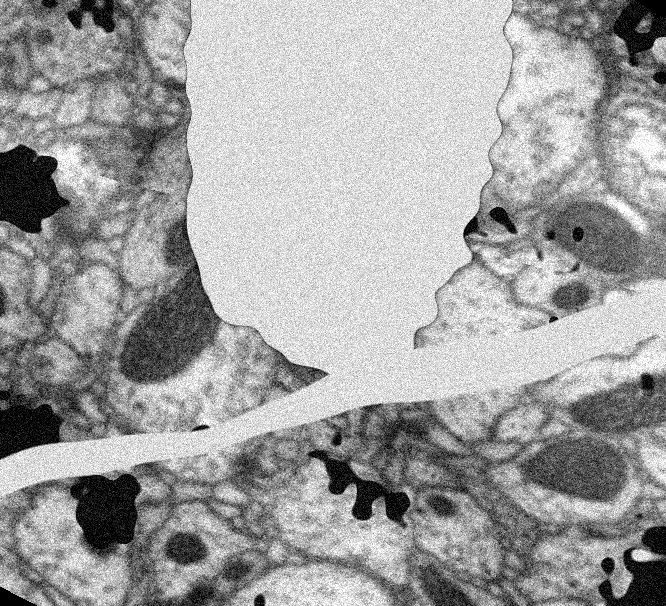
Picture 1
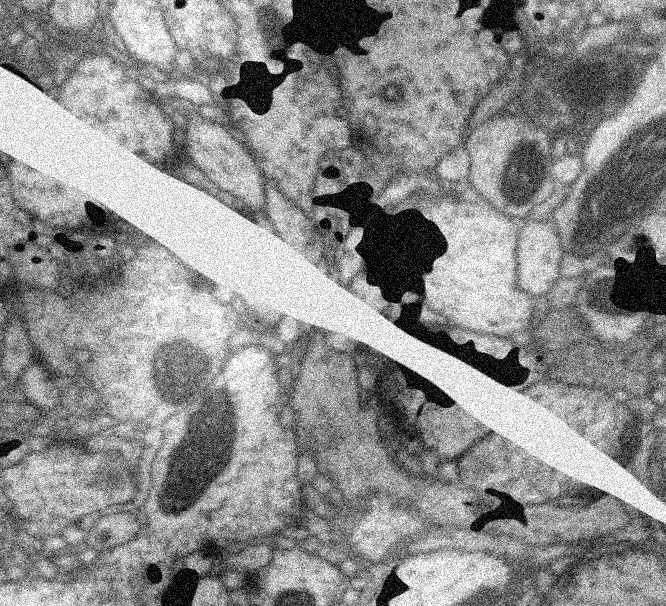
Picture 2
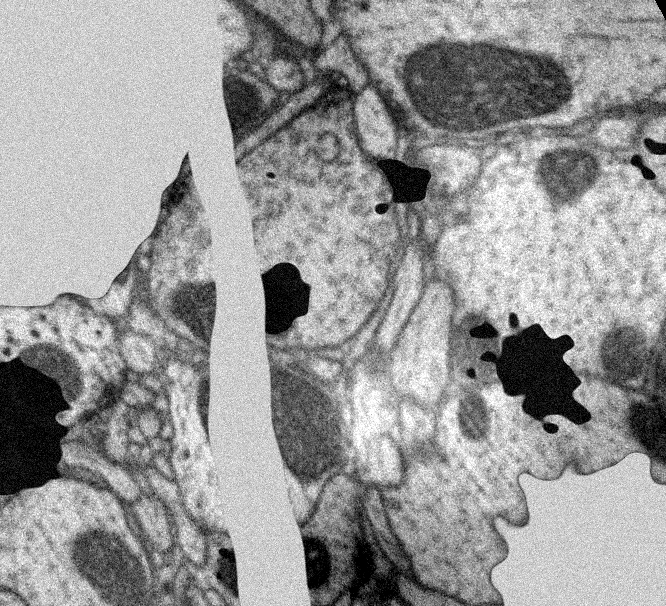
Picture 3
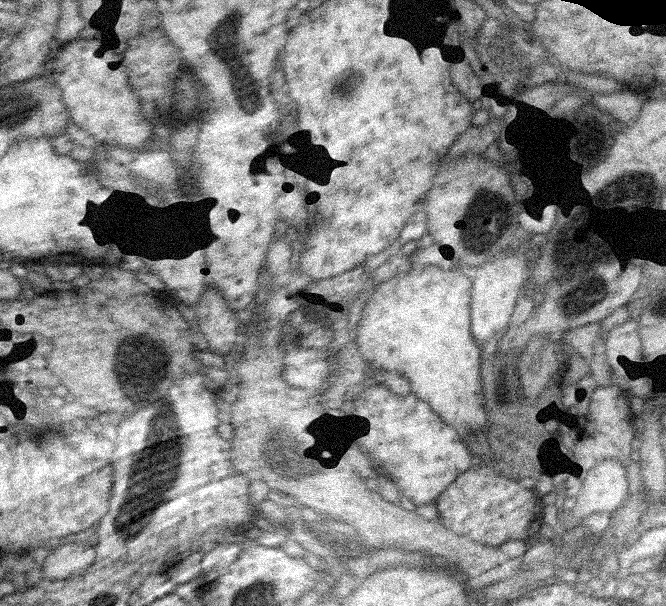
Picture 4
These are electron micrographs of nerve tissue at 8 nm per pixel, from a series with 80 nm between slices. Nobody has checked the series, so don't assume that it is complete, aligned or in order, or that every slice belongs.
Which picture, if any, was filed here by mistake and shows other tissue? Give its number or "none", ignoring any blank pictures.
3

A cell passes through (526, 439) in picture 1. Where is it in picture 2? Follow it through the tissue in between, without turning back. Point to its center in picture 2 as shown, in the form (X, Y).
(540, 248)

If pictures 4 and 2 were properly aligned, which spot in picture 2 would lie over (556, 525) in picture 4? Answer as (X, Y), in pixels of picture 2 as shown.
(654, 453)

